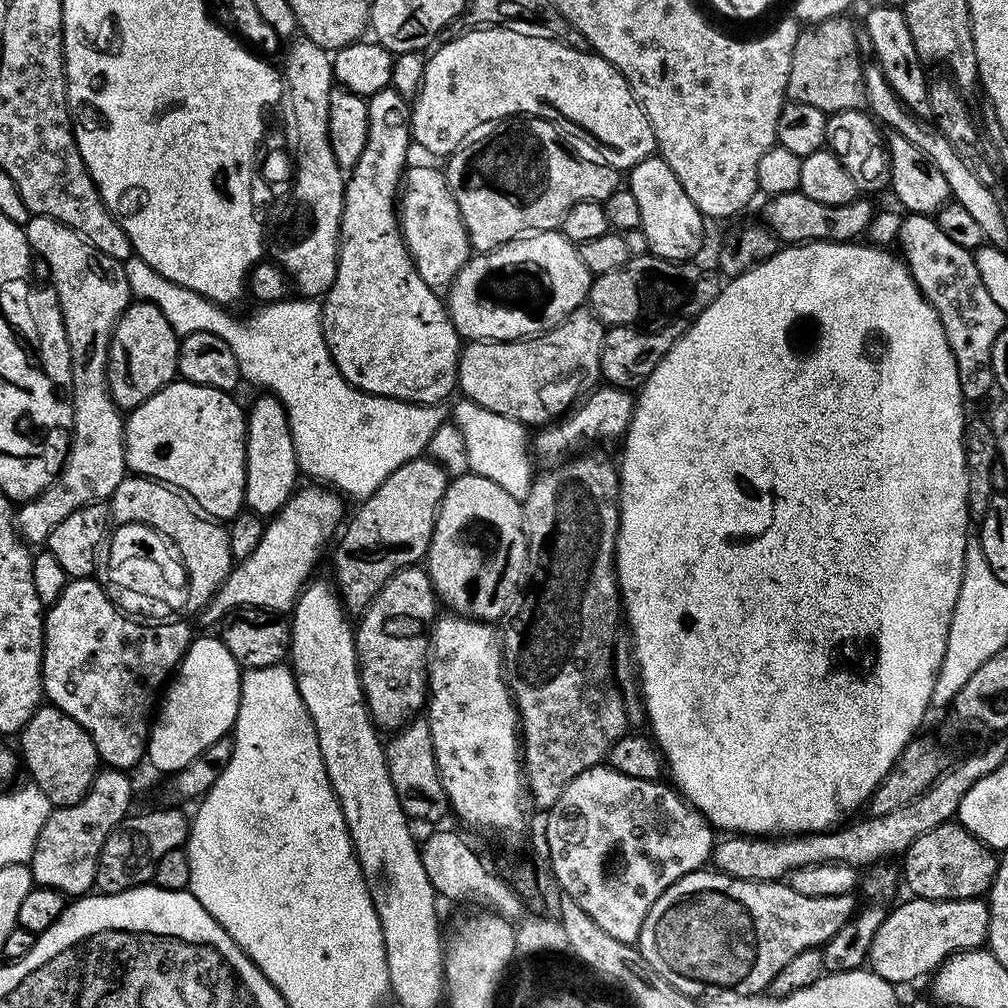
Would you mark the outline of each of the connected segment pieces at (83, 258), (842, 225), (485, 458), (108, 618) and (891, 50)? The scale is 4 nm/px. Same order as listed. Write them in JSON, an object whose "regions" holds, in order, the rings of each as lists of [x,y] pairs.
{"regions":[[[[32,216],[29,224],[23,225],[28,239],[28,246],[37,257],[44,259],[48,272],[52,275],[51,287],[56,290],[60,303],[62,322],[66,330],[66,338],[70,346],[70,366],[72,367],[72,386],[70,399],[72,402],[72,439],[68,445],[68,457],[60,475],[52,481],[51,486],[40,493],[34,500],[21,503],[15,509],[16,528],[21,537],[29,545],[43,545],[51,534],[52,528],[62,522],[74,510],[85,508],[87,504],[98,504],[107,501],[118,490],[118,486],[126,478],[128,463],[124,457],[124,422],[121,409],[116,407],[108,392],[108,347],[112,341],[112,330],[119,322],[120,316],[128,308],[130,293],[124,265],[119,260],[102,254],[85,236],[79,236],[70,226],[58,222],[49,216]]],[[[799,190],[790,194],[778,194],[767,201],[764,208],[763,223],[768,225],[773,234],[785,245],[809,244],[815,240],[829,240],[835,244],[856,242],[872,224],[872,215],[876,208],[871,199],[857,198],[842,206],[826,206],[826,202],[814,202],[814,198],[806,198]]],[[[462,398],[458,402],[454,408],[452,422],[465,439],[469,471],[475,476],[498,483],[502,490],[522,504],[529,497],[530,486],[534,479],[525,425],[517,420],[506,418],[505,415],[495,414],[486,407],[478,406],[472,400]]],[[[95,578],[69,579],[62,594],[44,612],[44,653],[40,671],[43,695],[51,707],[70,714],[70,718],[90,734],[107,767],[132,770],[139,760],[145,759],[158,693],[179,668],[181,658],[194,639],[194,631],[184,620],[187,619],[164,618],[159,622],[145,622],[133,618],[117,608]]],[[[876,4],[864,16],[862,32],[868,35],[868,44],[872,47],[874,62],[882,70],[890,90],[898,94],[898,98],[910,111],[921,118],[931,117],[930,98],[928,97],[929,73],[924,73],[925,61],[920,59],[914,46],[914,38],[910,35],[910,26],[906,26],[903,7],[892,4]]]]}

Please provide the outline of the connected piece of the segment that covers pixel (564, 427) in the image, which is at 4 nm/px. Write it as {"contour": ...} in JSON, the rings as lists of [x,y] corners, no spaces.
{"contour":[[[600,386],[588,393],[567,414],[559,420],[541,427],[534,440],[535,459],[541,460],[544,466],[555,466],[577,451],[579,444],[592,446],[596,439],[619,441],[628,431],[628,423],[632,421],[634,396],[629,389],[615,386]]]}

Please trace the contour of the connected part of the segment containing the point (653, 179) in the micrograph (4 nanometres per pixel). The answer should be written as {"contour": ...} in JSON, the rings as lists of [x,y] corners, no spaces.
{"contour":[[[659,154],[650,155],[627,169],[626,186],[634,194],[642,213],[639,229],[646,234],[649,253],[663,260],[681,262],[696,258],[704,244],[706,217],[698,210],[698,206],[694,206],[690,194],[682,190],[682,182],[678,182],[674,170],[666,166],[662,157]]]}

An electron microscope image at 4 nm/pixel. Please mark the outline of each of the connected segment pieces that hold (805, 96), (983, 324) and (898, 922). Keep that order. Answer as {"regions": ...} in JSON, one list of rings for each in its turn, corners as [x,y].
{"regions":[[[[847,15],[826,18],[797,31],[794,54],[790,54],[788,100],[818,106],[818,110],[829,114],[865,107],[865,61],[860,60],[860,44],[856,41],[857,25],[855,28],[848,19]]],[[[908,214],[903,218],[899,255],[907,264],[918,290],[938,314],[938,322],[942,322],[946,342],[954,354],[961,394],[968,402],[980,400],[988,391],[993,391],[996,383],[990,350],[994,350],[994,338],[998,338],[1006,326],[1006,314],[982,286],[974,255],[969,249],[946,238],[931,215]]],[[[908,898],[905,904],[897,903],[889,911],[888,916],[878,926],[878,934],[874,934],[874,942],[870,942],[870,950],[866,961],[867,967],[876,972],[893,986],[908,984],[911,980],[931,977],[932,973],[955,952],[969,952],[971,948],[981,947],[987,941],[990,914],[987,903],[983,899],[975,900],[922,900]]]]}

